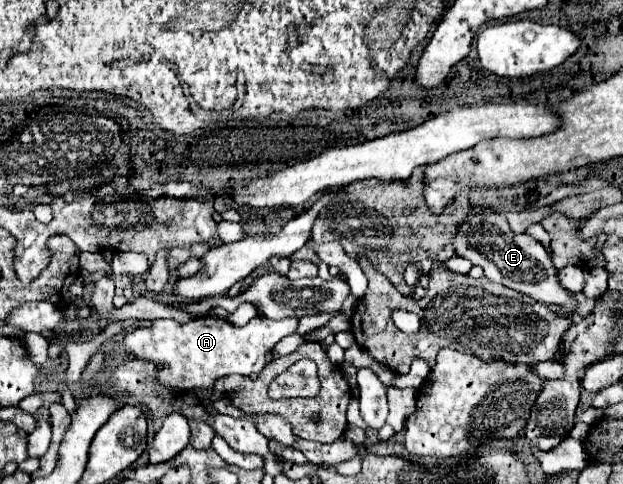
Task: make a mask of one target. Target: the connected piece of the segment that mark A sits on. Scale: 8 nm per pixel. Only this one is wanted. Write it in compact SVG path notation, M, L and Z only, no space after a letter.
M211 315L197 317L185 325L179 325L173 319L157 319L151 327L135 329L125 337L125 347L137 359L153 361L159 369L159 381L169 387L179 385L203 385L203 387L179 387L179 389L211 389L215 379L223 375L251 375L259 373L265 367L265 351L273 349L283 337L297 331L297 319L263 319L255 317L245 327L235 327L225 319Z

